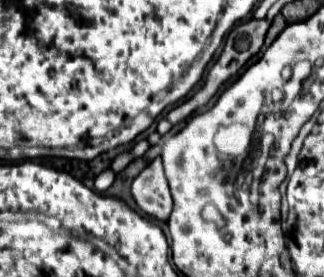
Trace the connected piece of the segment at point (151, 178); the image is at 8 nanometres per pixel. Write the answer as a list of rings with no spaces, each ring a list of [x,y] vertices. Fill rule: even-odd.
[[[157,157],[157,159],[153,159],[153,161],[151,161],[151,163],[149,163],[149,165],[147,165],[147,167],[145,167],[137,177],[135,177],[135,181],[133,181],[133,185],[131,185],[131,193],[128,188],[125,193],[119,193],[119,191],[123,189],[123,185],[121,185],[121,181],[117,181],[117,179],[119,178],[116,178],[112,186],[103,193],[103,195],[118,197],[124,200],[125,203],[136,212],[139,213],[139,209],[141,209],[143,213],[151,215],[152,220],[165,234],[168,244],[171,244],[168,224],[162,221],[167,221],[167,219],[169,219],[169,215],[171,215],[171,211],[173,211],[173,199],[171,199],[171,193],[169,193],[169,185],[167,185],[167,179],[165,179],[165,173],[163,173],[163,163],[161,163],[161,159],[159,159],[159,157]]]

